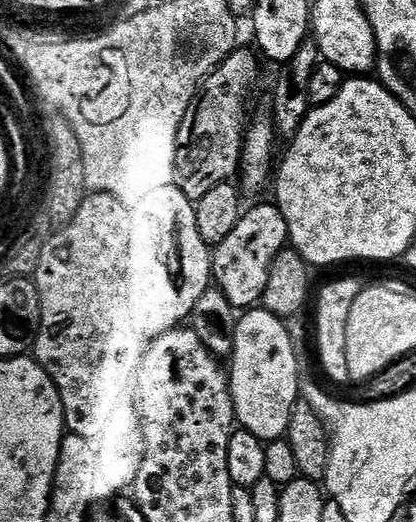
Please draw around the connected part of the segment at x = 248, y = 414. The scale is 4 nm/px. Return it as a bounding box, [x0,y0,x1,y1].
[231,309,301,441]

